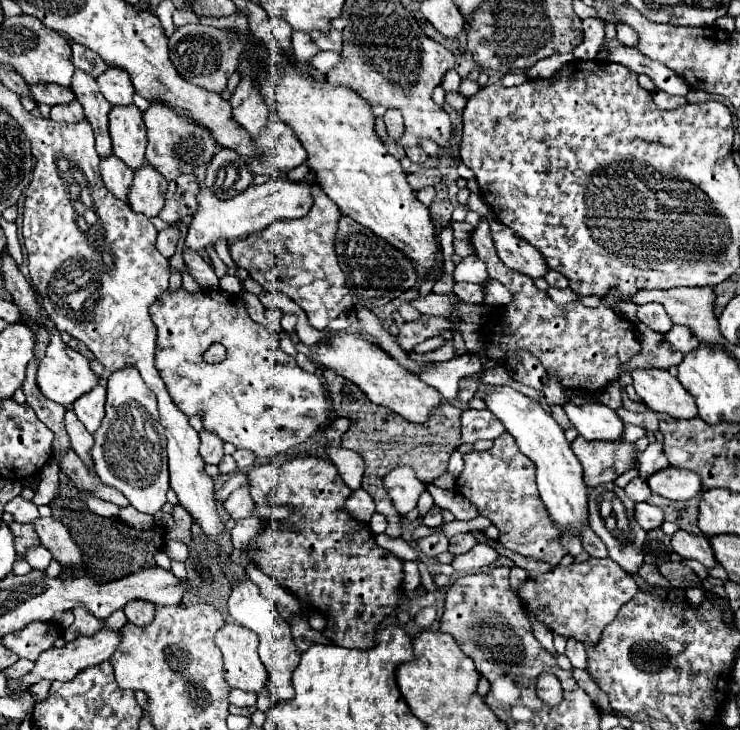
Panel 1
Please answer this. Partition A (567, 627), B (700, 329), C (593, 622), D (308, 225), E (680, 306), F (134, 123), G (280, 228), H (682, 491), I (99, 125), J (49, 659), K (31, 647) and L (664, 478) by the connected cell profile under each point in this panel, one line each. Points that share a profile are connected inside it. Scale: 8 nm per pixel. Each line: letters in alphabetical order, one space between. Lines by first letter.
A C
B E
D G
F
H L
I
J
K

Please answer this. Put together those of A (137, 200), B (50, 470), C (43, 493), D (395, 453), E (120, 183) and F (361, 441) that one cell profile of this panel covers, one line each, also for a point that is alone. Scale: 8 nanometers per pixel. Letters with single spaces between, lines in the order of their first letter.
A
B C
D F
E

